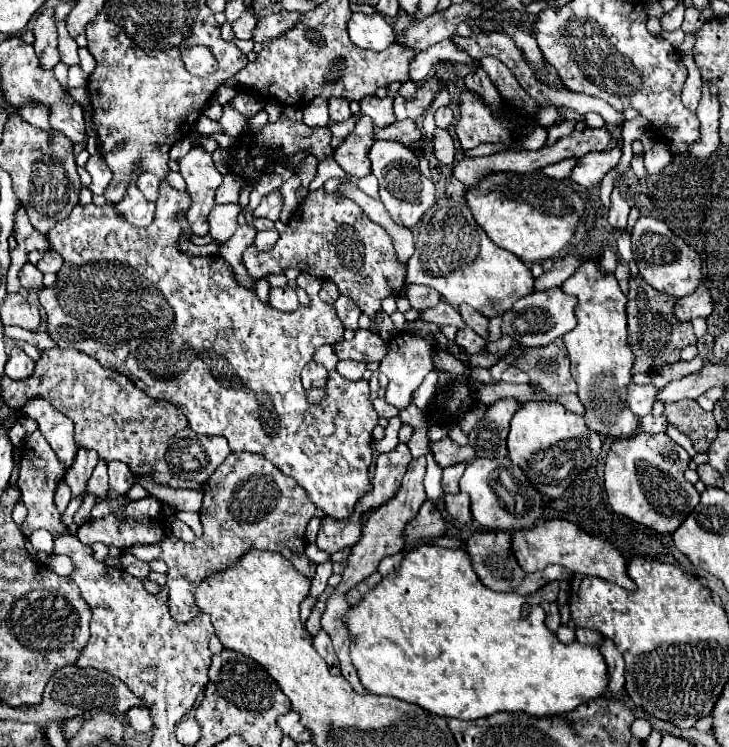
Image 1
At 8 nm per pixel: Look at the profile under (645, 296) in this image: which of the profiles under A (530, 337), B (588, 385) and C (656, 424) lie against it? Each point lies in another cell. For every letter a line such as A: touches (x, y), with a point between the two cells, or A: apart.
A: apart
B: touches (626, 335)
C: apart

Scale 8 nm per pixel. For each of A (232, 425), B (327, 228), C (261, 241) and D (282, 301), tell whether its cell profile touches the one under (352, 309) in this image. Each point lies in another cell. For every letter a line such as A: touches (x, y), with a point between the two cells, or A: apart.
A: touches (338, 316)
B: touches (353, 300)
C: apart
D: apart

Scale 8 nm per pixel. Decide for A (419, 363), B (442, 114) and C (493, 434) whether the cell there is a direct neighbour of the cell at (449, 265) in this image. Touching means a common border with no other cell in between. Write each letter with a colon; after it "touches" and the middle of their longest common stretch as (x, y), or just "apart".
A: apart
B: apart
C: apart

